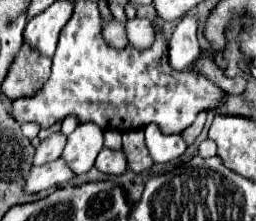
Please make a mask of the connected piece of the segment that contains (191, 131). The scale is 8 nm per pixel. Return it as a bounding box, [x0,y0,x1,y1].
[181,111,205,145]

